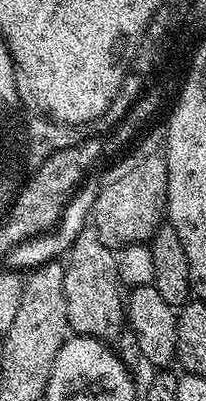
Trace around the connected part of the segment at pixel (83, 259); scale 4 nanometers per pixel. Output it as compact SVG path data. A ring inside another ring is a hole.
M91 226L82 230L74 244L67 251L67 259L64 261L65 277L63 278L63 290L67 298L67 322L70 329L78 336L87 336L91 340L103 340L116 342L122 332L127 328L127 304L121 300L123 285L119 278L119 266L117 265L117 252L108 248L99 238L99 234Z

